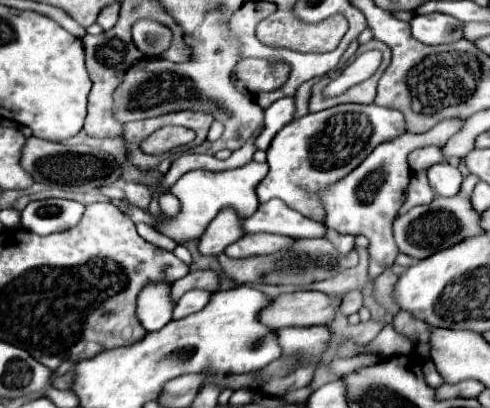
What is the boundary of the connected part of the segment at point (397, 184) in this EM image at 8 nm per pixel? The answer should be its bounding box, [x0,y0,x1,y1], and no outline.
[319,118,465,278]

